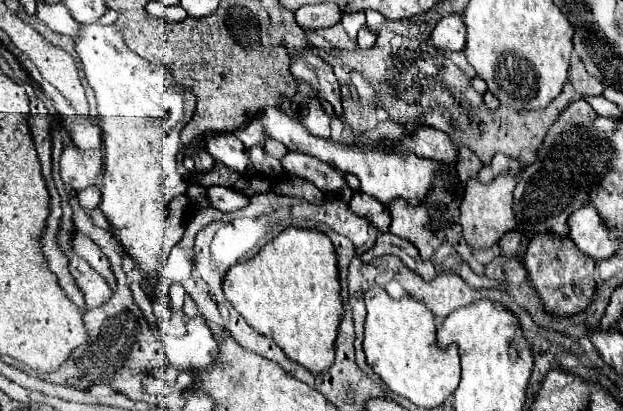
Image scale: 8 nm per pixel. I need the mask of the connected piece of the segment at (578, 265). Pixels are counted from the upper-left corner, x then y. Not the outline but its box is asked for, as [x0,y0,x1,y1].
[525,232,595,316]

